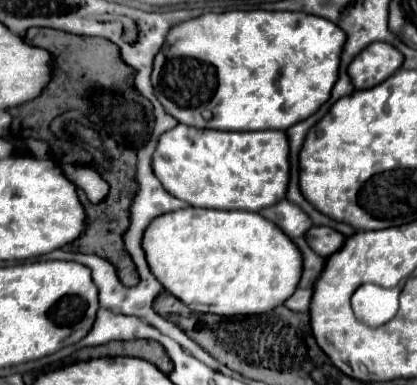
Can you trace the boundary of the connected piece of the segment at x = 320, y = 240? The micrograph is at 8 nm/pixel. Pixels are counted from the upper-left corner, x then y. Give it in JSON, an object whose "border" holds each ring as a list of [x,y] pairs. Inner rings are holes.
{"border":[[[313,227],[307,233],[307,243],[317,255],[327,259],[335,251],[341,249],[341,245],[345,243],[345,237],[339,231],[331,229],[331,227]]]}

